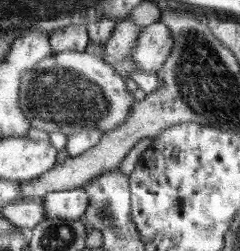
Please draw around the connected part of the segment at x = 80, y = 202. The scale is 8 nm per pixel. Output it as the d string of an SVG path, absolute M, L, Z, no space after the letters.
M83 188L47 193L42 198L48 218L83 220L90 205L89 193Z

